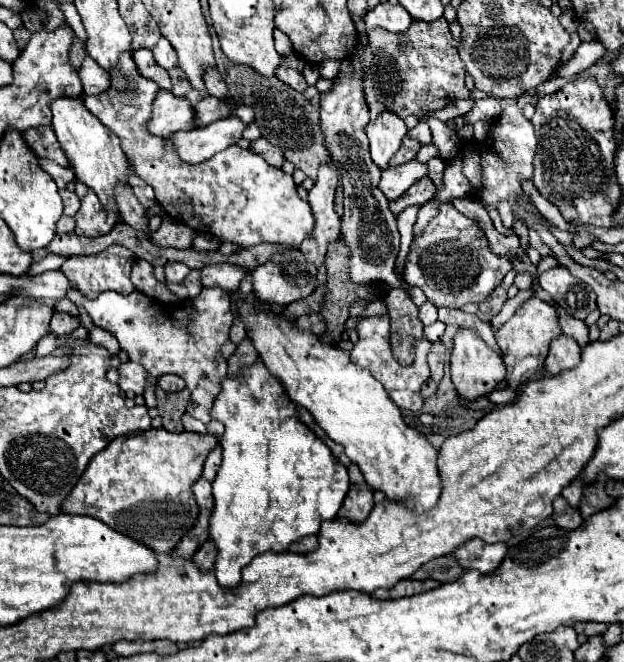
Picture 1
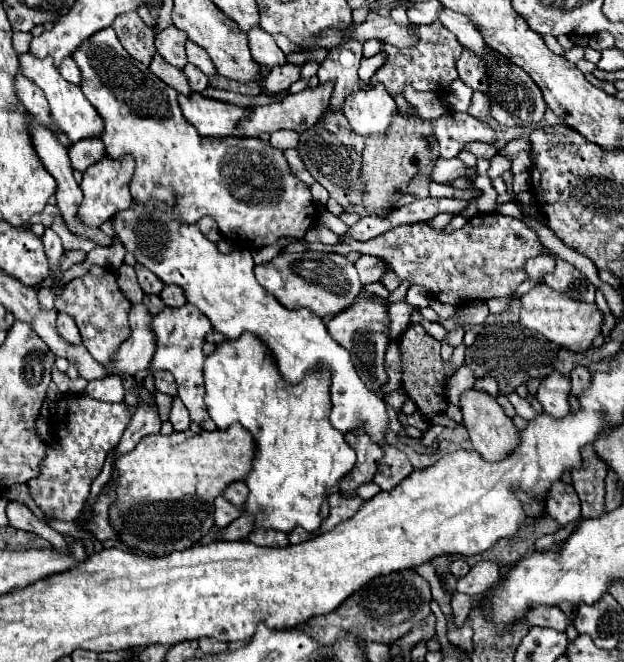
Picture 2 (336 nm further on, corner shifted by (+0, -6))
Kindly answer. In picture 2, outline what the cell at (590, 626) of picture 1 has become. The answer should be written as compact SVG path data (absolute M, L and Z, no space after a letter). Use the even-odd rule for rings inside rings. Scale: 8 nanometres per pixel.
M535 604L533 608L529 608L529 612L525 616L527 616L527 622L531 626L553 628L553 630L559 630L559 632L565 632L565 626L569 624L569 618L557 606Z

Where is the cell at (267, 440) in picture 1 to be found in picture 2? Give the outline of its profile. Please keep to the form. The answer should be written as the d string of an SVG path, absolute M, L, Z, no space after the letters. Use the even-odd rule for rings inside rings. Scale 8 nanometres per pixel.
M243 332L243 336L235 340L223 340L221 344L217 344L215 352L205 358L203 378L207 390L205 408L217 428L225 430L227 424L239 422L253 434L257 444L253 470L245 480L245 484L249 486L249 498L243 510L255 516L257 528L291 532L299 524L307 532L315 532L321 526L319 506L325 500L325 492L331 486L337 486L339 480L355 464L355 450L351 448L351 444L347 444L345 436L337 428L333 428L329 420L331 372L319 364L317 368L311 368L299 384L289 384L279 374L273 354L269 352L269 348L265 348L263 340L253 336L251 332Z

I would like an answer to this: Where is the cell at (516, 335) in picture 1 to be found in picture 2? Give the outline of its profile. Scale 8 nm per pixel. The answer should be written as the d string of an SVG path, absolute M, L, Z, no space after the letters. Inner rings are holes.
M539 282L531 292L527 292L525 296L521 296L521 324L541 332L547 340L573 350L573 352L583 352L591 346L591 342L595 340L595 336L601 334L601 326L605 320L605 314L597 308L597 304L585 304L585 302L577 302L571 300L567 294L563 292L553 292L551 288L547 288L545 282Z

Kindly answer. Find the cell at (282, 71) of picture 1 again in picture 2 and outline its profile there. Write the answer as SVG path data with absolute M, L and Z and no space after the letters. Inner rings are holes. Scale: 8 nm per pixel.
M253 26L249 32L249 48L253 54L253 60L263 68L275 68L285 64L285 54L275 44L273 36L267 34L261 26Z

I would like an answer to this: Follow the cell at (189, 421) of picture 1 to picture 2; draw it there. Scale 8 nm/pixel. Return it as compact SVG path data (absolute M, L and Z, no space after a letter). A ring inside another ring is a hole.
M179 396L173 398L173 408L171 408L171 416L169 416L169 422L173 424L173 428L177 432L185 432L189 430L189 412L185 408L185 404L179 400Z

